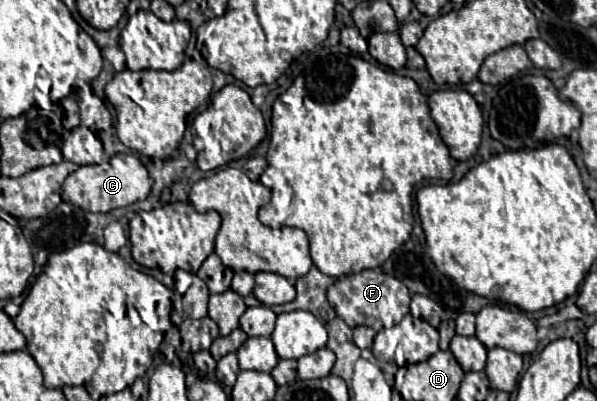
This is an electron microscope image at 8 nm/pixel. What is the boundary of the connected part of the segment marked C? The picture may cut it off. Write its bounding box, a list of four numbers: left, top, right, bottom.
[62,154,150,212]

